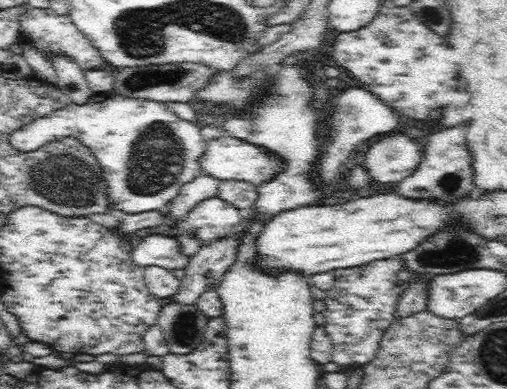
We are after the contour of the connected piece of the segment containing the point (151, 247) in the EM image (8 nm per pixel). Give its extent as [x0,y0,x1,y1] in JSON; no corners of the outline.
[129,234,189,270]

